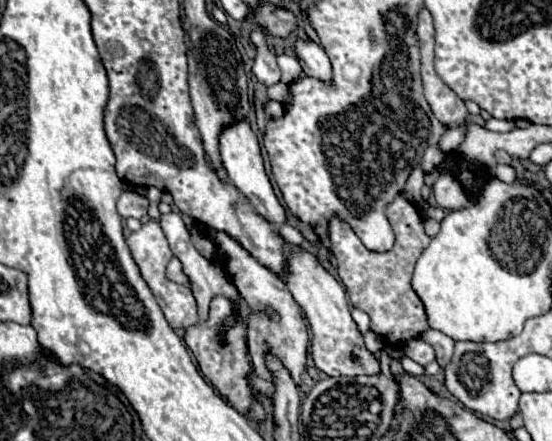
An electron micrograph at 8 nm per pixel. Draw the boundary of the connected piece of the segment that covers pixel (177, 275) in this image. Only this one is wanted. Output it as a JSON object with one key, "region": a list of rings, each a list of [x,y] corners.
{"region":[[[173,257],[169,263],[167,263],[167,271],[165,271],[167,279],[175,281],[175,283],[181,283],[181,285],[187,285],[187,277],[183,277],[183,269],[179,265],[179,259]]]}

